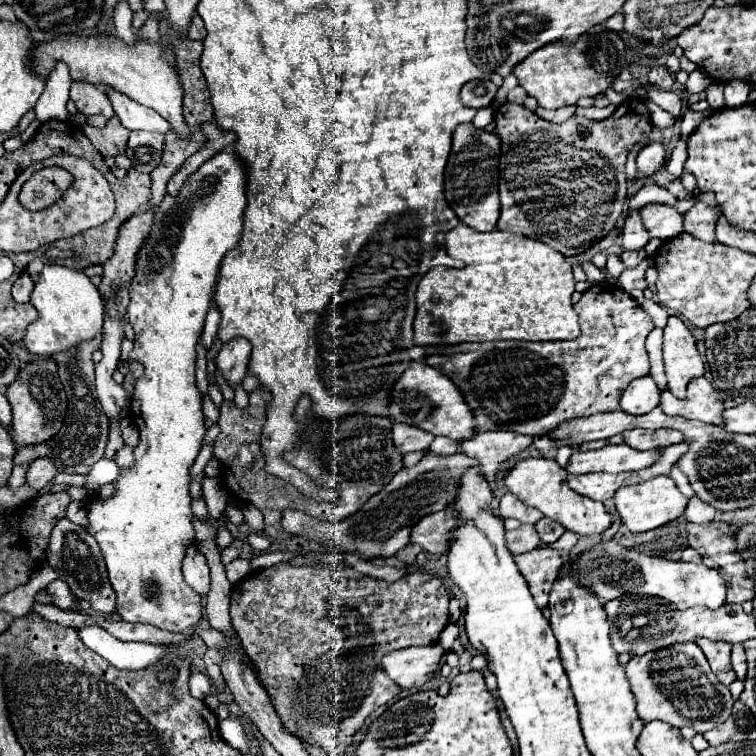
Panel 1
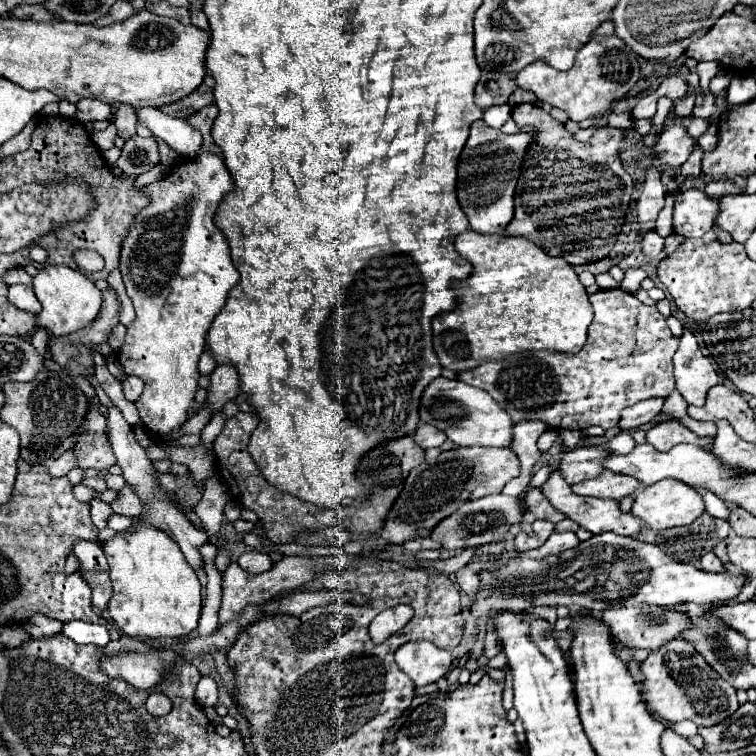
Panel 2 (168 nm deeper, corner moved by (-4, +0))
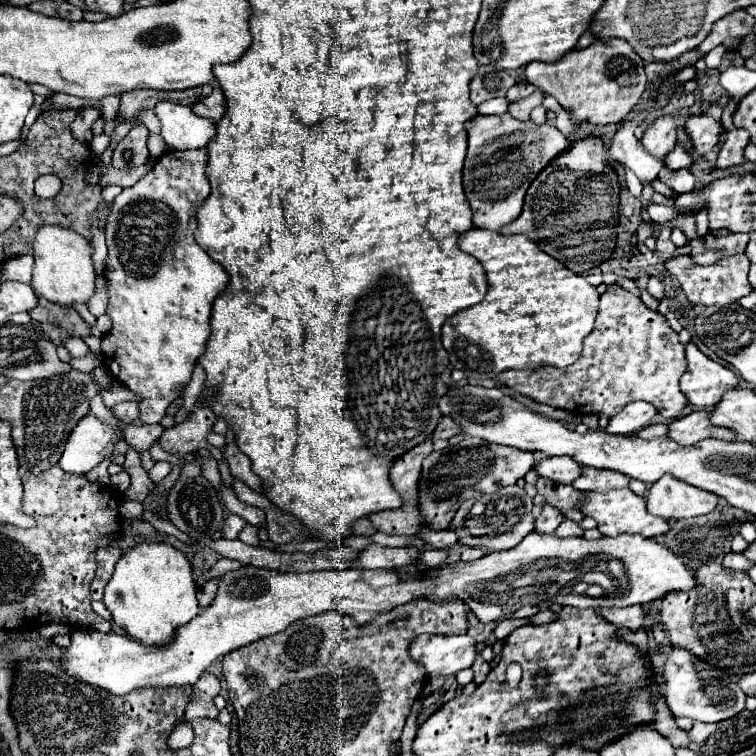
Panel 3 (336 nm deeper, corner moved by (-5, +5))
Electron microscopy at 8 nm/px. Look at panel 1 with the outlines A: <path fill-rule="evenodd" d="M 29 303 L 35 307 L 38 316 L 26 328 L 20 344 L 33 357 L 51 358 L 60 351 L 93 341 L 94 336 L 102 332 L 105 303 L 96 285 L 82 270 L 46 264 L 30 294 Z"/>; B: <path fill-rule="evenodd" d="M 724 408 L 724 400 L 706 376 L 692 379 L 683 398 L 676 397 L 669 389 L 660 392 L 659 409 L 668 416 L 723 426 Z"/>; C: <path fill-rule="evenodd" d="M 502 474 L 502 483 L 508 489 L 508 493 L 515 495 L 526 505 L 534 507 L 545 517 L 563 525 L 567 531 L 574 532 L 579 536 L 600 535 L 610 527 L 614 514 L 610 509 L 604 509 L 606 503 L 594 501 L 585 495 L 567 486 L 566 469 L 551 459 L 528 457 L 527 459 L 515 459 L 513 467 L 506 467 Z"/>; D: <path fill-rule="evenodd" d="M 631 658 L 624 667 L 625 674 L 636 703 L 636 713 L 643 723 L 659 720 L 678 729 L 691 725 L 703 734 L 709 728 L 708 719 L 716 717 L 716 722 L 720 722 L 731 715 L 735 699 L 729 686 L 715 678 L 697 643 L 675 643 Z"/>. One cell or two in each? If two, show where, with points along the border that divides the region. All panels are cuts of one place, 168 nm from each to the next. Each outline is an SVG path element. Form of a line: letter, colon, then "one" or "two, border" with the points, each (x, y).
A: one
B: one
C: one
D: one

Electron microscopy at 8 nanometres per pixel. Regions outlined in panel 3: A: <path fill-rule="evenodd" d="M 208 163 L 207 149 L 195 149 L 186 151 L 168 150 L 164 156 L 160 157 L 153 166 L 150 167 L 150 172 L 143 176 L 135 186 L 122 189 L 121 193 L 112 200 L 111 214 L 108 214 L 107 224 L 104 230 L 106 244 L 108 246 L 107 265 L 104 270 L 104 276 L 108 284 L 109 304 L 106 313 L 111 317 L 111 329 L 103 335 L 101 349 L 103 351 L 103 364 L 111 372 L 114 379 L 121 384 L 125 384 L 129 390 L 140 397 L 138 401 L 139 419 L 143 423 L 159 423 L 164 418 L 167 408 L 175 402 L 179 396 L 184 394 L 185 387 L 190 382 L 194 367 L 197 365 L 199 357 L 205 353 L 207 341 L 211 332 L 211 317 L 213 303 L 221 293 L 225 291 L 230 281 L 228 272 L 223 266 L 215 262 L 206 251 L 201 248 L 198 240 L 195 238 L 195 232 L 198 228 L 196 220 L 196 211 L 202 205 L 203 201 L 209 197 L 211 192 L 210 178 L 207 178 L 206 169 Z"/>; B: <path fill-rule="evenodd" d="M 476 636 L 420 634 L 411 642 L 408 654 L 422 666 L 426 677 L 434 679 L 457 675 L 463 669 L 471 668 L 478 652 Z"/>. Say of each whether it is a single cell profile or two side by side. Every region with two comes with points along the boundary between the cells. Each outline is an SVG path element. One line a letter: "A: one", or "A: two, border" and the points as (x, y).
A: one
B: one

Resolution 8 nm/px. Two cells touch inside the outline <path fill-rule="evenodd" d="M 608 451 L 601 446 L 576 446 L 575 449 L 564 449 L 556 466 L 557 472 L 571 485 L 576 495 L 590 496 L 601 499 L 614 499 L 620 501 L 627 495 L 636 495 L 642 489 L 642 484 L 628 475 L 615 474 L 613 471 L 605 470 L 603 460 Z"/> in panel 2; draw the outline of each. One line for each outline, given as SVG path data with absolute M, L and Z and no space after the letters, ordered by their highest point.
M576 446L575 449L564 449L556 470L562 474L568 485L577 485L605 471L603 460L607 454L608 451L601 446Z
M605 470L600 475L594 476L593 479L586 479L584 482L571 486L571 489L580 496L620 501L627 495L636 495L636 492L642 489L642 484L628 475Z

